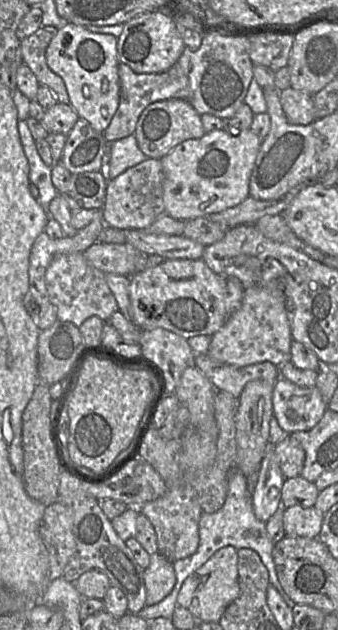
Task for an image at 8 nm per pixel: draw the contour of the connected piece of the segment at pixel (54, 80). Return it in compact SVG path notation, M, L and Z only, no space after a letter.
M41 26L36 32L27 38L21 40L21 52L23 63L26 64L32 72L35 74L38 82L41 85L48 86L54 92L55 96L58 99L58 102L69 104L69 96L65 86L63 79L52 71L47 62L46 62L46 49L52 40L52 38L56 35L59 28L55 26Z

